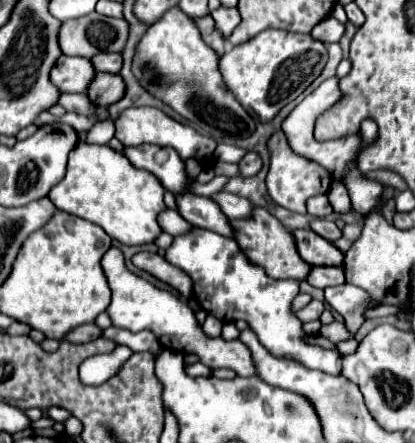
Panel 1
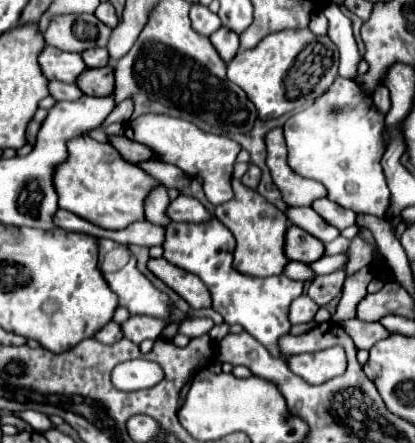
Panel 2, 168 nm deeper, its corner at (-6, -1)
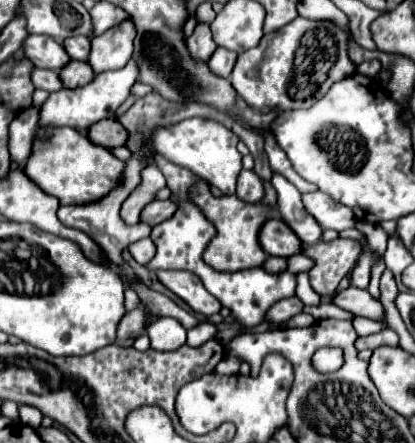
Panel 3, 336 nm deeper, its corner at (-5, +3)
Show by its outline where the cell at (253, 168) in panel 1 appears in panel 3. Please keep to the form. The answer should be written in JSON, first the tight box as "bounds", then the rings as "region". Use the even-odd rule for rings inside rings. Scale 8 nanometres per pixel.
{"bounds":[237,170,265,202],"region":[[[243,170],[237,180],[237,196],[245,202],[261,202],[265,196],[263,180],[253,170]]]}

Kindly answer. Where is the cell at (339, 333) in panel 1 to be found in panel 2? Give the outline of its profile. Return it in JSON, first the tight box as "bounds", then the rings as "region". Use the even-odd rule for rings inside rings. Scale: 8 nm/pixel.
{"bounds":[342,320,390,350],"region":[[[346,320],[342,322],[342,328],[352,336],[358,350],[370,350],[378,340],[390,336],[386,328],[382,328],[378,322],[364,322],[364,320]]]}

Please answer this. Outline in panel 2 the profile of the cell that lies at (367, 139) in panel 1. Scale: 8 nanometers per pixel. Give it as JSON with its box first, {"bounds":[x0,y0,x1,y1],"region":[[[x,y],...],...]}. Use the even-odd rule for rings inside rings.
{"bounds":[372,84,390,114],"region":[[[380,84],[380,86],[374,90],[372,98],[374,98],[374,104],[378,106],[378,110],[380,110],[382,114],[386,114],[386,112],[390,110],[390,96],[388,96],[388,88],[386,88],[384,84]]]}

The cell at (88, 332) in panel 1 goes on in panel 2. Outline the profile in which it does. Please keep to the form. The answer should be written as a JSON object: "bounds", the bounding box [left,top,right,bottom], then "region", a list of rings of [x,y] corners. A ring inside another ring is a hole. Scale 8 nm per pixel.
{"bounds":[96,320,124,344],"region":[[[112,320],[112,322],[108,322],[108,324],[96,334],[96,338],[98,338],[102,344],[114,344],[114,342],[122,340],[124,336],[122,336],[122,328],[120,328],[120,324],[116,324],[116,322]]]}

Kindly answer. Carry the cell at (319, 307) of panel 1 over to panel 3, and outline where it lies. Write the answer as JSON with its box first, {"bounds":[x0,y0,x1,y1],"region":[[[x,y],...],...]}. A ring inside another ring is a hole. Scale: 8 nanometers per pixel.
{"bounds":[269,296,303,322],"region":[[[291,296],[291,298],[285,298],[285,300],[279,300],[277,304],[273,304],[273,308],[269,310],[269,322],[285,322],[297,314],[303,312],[303,302],[297,298],[297,296]]]}

